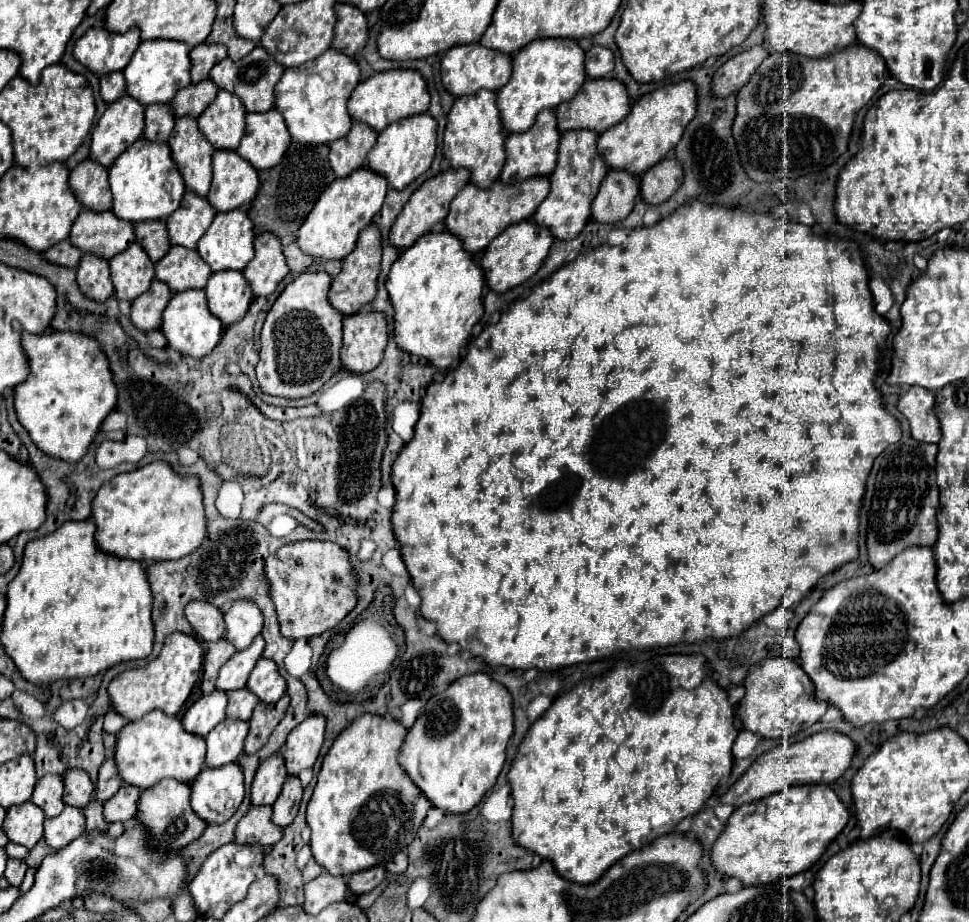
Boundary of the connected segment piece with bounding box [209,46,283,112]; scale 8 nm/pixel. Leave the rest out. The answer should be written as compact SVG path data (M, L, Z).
M255 46L251 54L247 54L237 62L233 62L231 58L225 58L219 64L215 64L209 72L209 80L213 80L221 90L227 90L239 96L247 112L267 112L269 108L273 108L273 102L275 102L273 88L279 82L281 74L283 74L283 68L277 66L277 62L273 62L273 58L269 58L269 54L261 50L261 46Z

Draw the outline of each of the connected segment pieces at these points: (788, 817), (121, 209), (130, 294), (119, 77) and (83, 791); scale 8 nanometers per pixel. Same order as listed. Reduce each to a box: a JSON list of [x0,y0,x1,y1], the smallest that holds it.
[[709,784,849,886],[109,138,185,224],[109,242,155,302],[99,72,125,104],[63,770,93,808]]

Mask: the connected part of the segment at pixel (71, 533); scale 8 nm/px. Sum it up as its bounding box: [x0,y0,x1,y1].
[1,520,151,684]

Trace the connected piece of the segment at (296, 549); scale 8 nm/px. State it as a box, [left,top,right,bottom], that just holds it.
[265,540,357,640]

